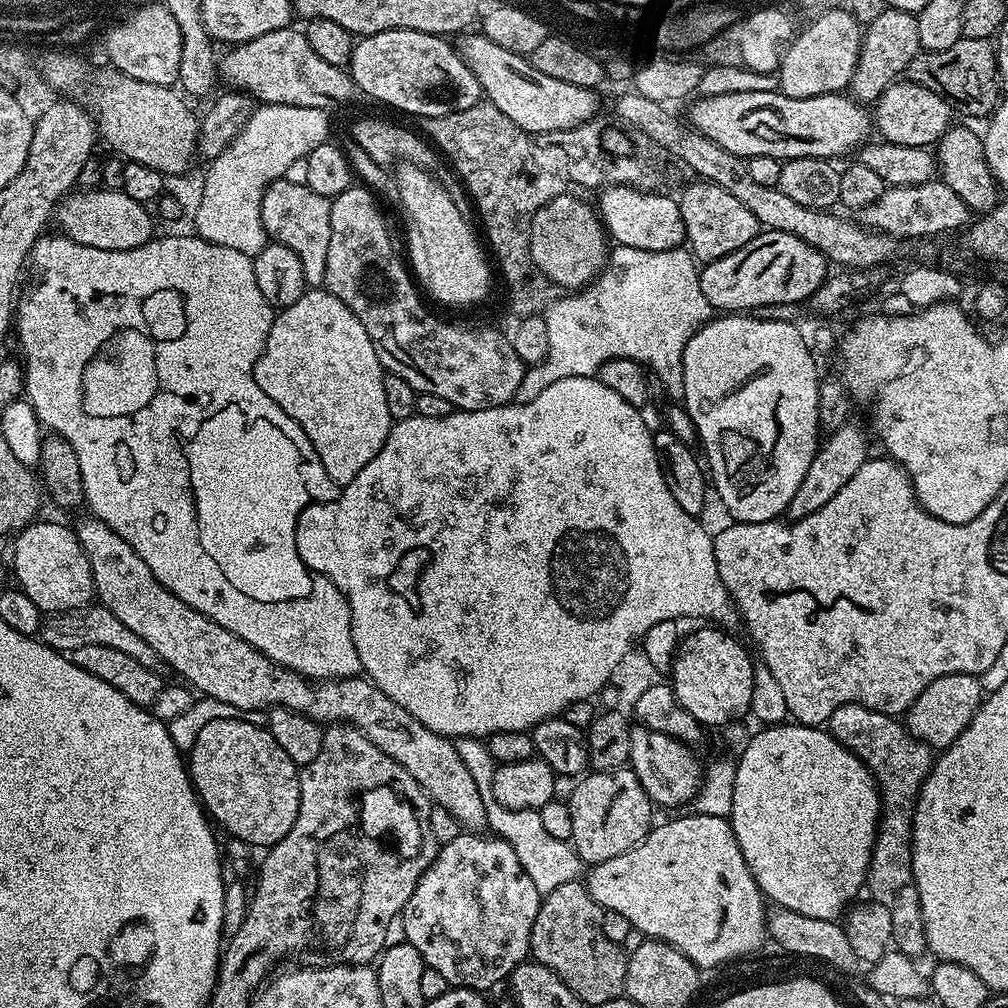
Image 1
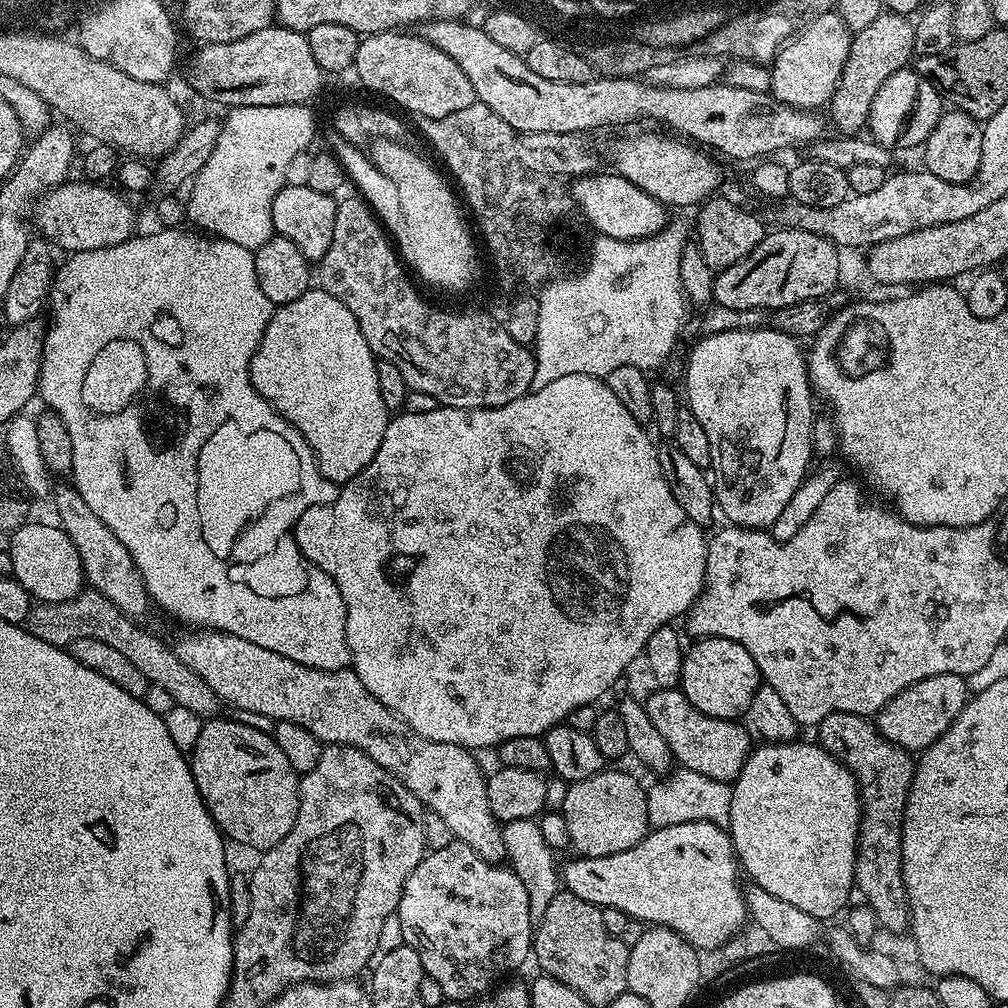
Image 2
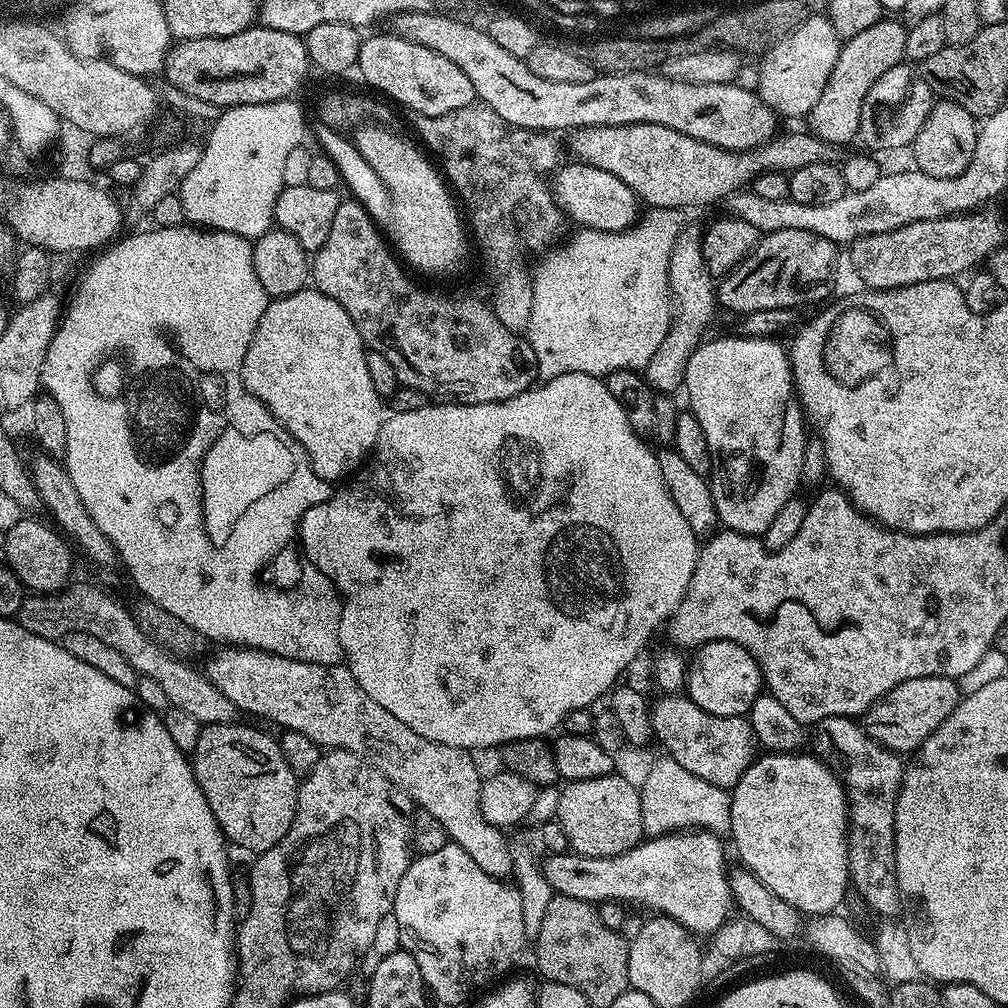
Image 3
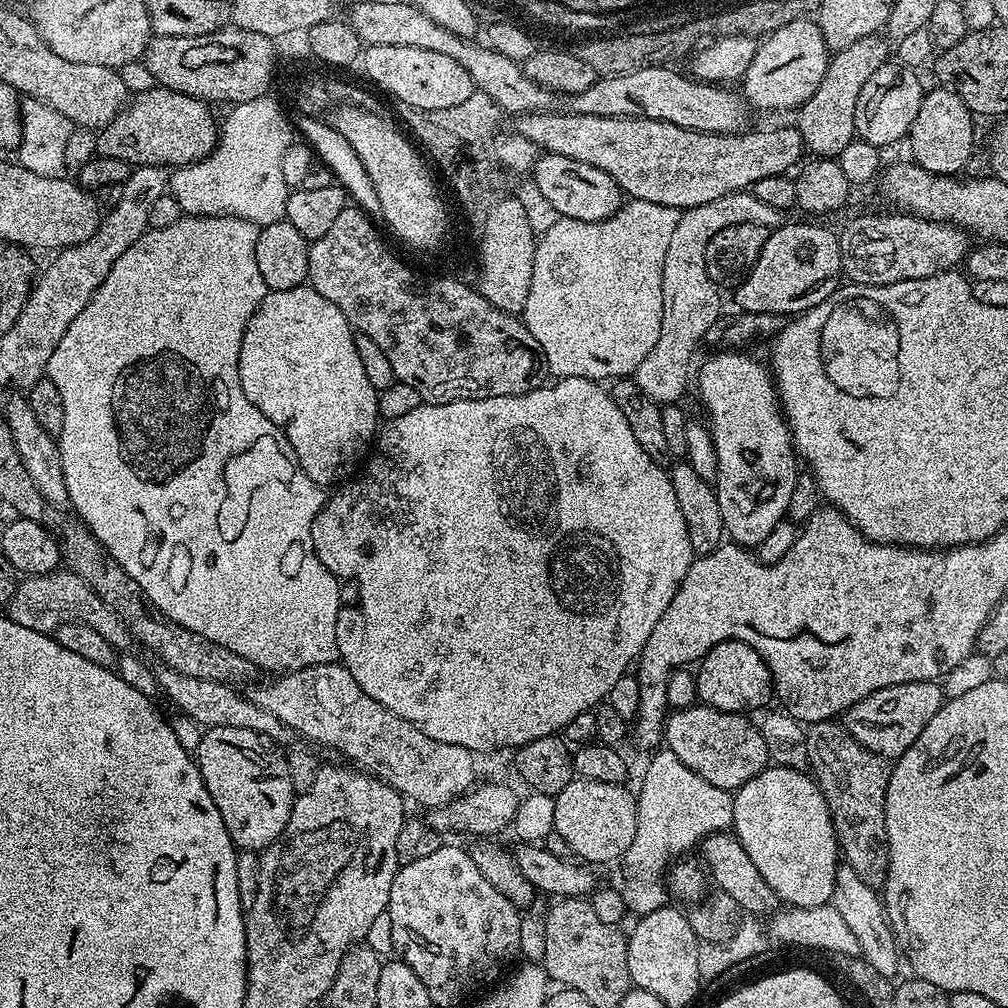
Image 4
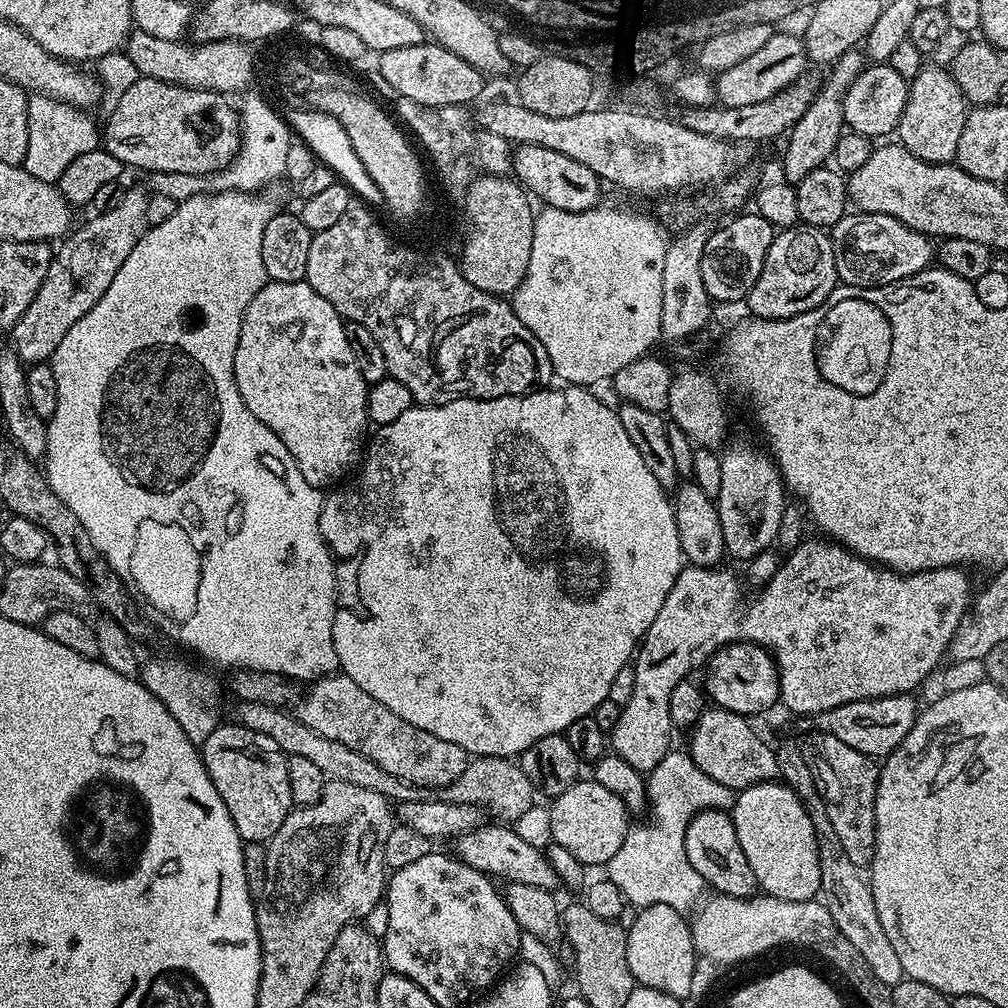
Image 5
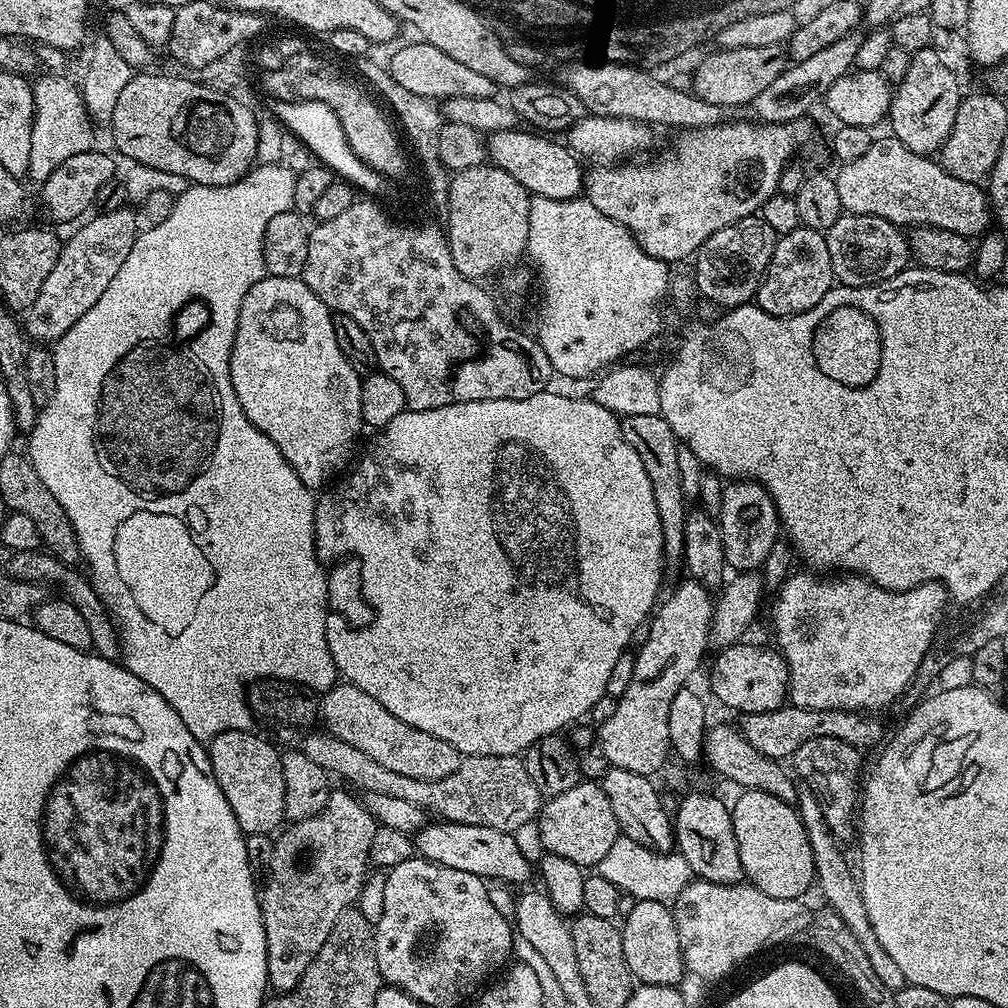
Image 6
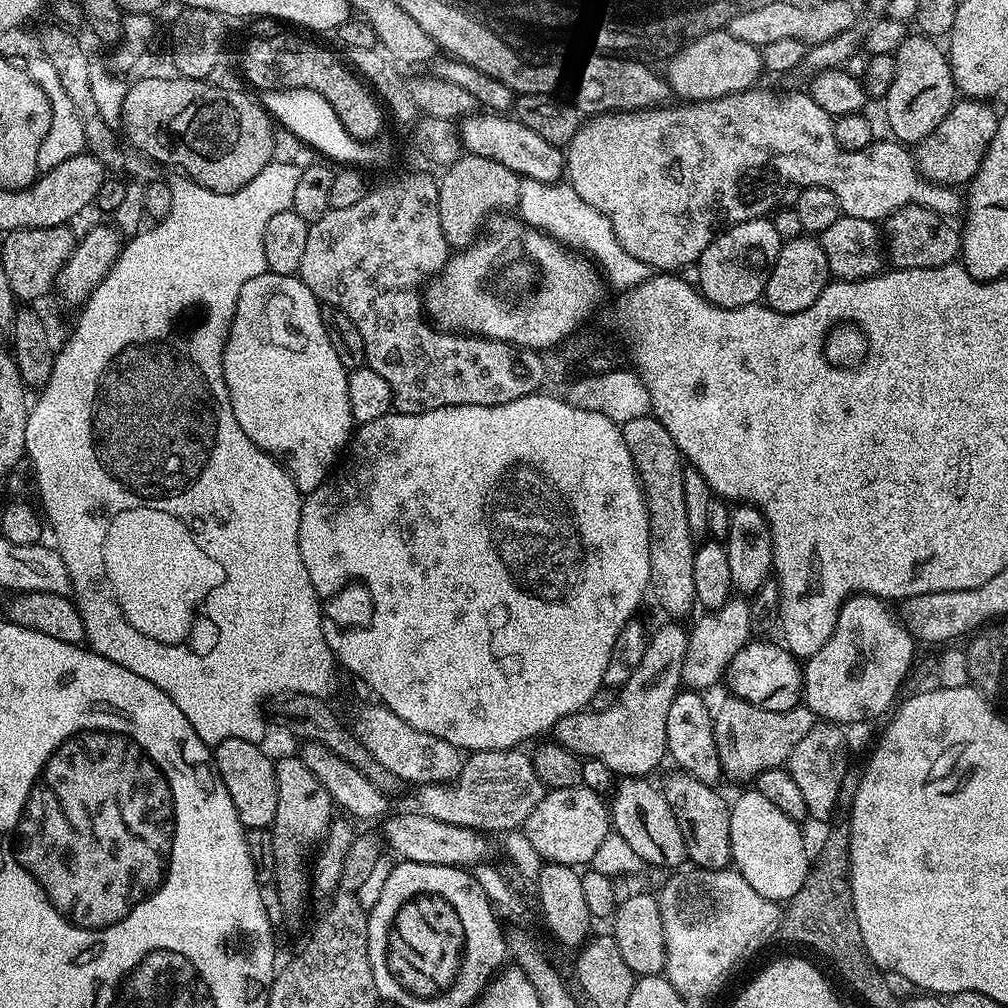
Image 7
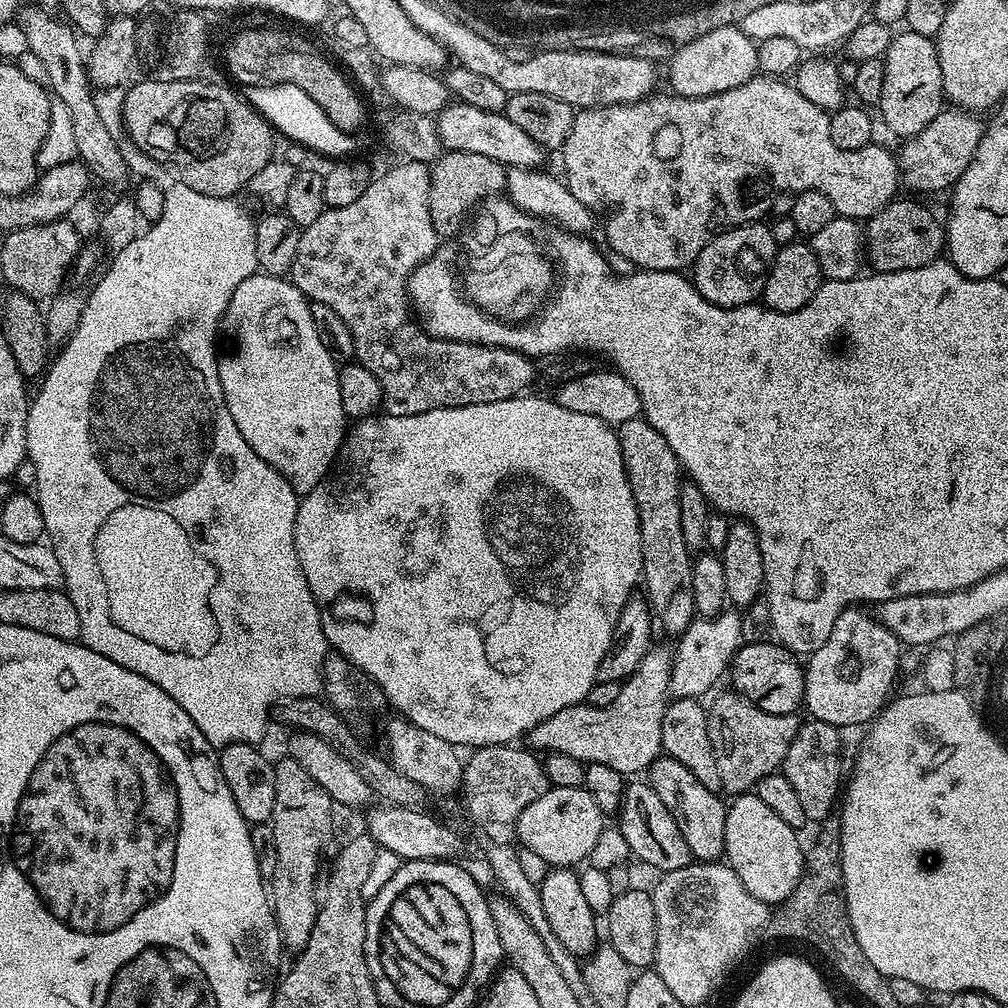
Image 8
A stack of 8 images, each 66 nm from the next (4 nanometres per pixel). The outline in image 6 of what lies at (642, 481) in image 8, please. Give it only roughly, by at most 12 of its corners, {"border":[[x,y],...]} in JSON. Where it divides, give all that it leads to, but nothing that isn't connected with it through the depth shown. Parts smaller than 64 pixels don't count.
{"border":[[634,414],[620,429],[646,466],[662,518],[664,559],[684,554],[689,509],[680,444],[663,416]]}

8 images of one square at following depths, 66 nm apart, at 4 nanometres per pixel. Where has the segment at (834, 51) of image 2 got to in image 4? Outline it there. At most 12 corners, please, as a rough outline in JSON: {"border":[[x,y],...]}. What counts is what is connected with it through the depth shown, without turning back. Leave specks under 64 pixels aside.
{"border":[[815,19],[759,41],[742,81],[753,109],[799,110],[829,59]]}

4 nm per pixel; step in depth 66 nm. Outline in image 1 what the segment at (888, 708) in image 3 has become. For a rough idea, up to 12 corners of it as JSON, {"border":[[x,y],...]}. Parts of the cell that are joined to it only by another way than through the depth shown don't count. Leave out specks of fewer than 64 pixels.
{"border":[[946,674],[906,713],[933,750],[970,726],[985,695],[979,676]]}

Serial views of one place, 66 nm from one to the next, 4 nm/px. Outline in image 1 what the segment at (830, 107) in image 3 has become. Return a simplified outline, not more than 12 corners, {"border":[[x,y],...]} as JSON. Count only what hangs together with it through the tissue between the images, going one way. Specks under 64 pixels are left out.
{"border":[[890,8],[861,37],[849,89],[872,104],[922,50],[915,15]]}

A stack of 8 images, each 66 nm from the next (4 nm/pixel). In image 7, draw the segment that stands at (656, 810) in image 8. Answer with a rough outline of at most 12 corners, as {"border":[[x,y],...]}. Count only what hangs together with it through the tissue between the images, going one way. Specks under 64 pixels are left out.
{"border":[[648,778],[610,796],[615,835],[645,865],[688,860],[670,802]]}

